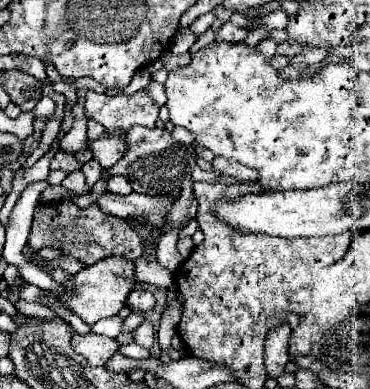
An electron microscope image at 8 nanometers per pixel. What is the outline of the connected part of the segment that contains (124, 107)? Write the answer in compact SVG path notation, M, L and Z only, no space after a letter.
M93 90L87 92L85 116L87 120L99 122L107 134L125 134L131 126L155 126L159 118L159 106L151 100L147 90L137 90L135 94L105 96Z

